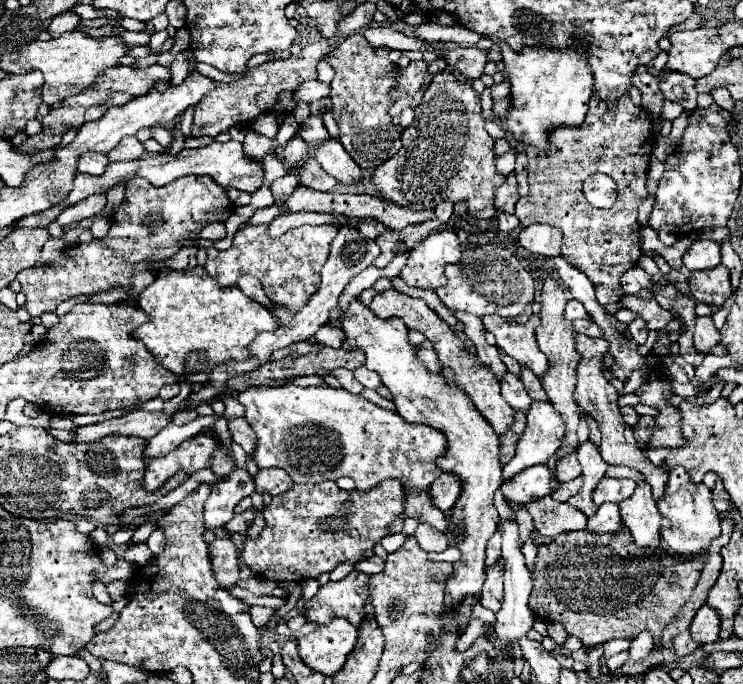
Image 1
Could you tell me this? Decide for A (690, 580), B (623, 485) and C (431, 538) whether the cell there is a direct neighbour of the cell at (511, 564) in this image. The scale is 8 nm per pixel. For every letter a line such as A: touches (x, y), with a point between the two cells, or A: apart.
A: touches (530, 596)
B: apart
C: apart

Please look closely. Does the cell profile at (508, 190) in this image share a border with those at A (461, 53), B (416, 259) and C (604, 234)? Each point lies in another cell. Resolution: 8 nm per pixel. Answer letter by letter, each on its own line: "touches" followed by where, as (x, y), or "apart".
A: apart
B: apart
C: touches (515, 205)

